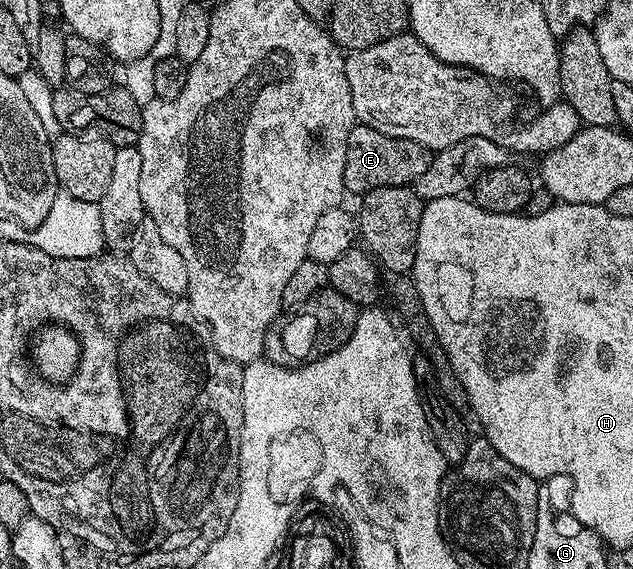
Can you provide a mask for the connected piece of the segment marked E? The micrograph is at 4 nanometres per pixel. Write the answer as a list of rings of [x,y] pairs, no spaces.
[[[356,123],[349,131],[345,147],[343,188],[348,194],[362,195],[377,187],[411,187],[417,179],[421,179],[421,175],[425,175],[428,160],[428,150],[413,143],[413,139],[397,139],[368,125]]]

